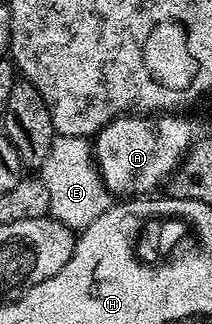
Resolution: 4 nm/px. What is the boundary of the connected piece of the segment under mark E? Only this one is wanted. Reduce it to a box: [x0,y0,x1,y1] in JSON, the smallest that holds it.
[38,134,114,229]

